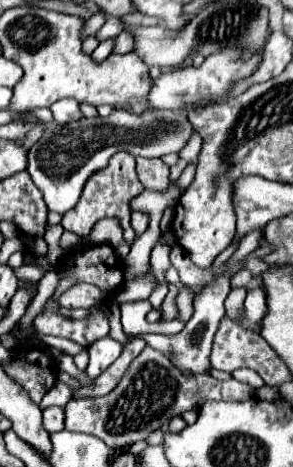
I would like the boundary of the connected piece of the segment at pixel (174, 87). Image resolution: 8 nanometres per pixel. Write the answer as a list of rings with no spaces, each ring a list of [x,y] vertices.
[[[219,51],[209,55],[201,67],[185,67],[181,71],[173,71],[173,73],[163,73],[159,79],[153,81],[151,93],[149,93],[149,103],[155,109],[171,109],[177,111],[183,105],[189,103],[197,103],[201,99],[213,99],[213,97],[221,97],[227,93],[229,85],[237,79],[249,77],[257,65],[259,65],[259,53],[255,53],[251,59],[247,59],[245,63],[239,59],[239,51]]]

